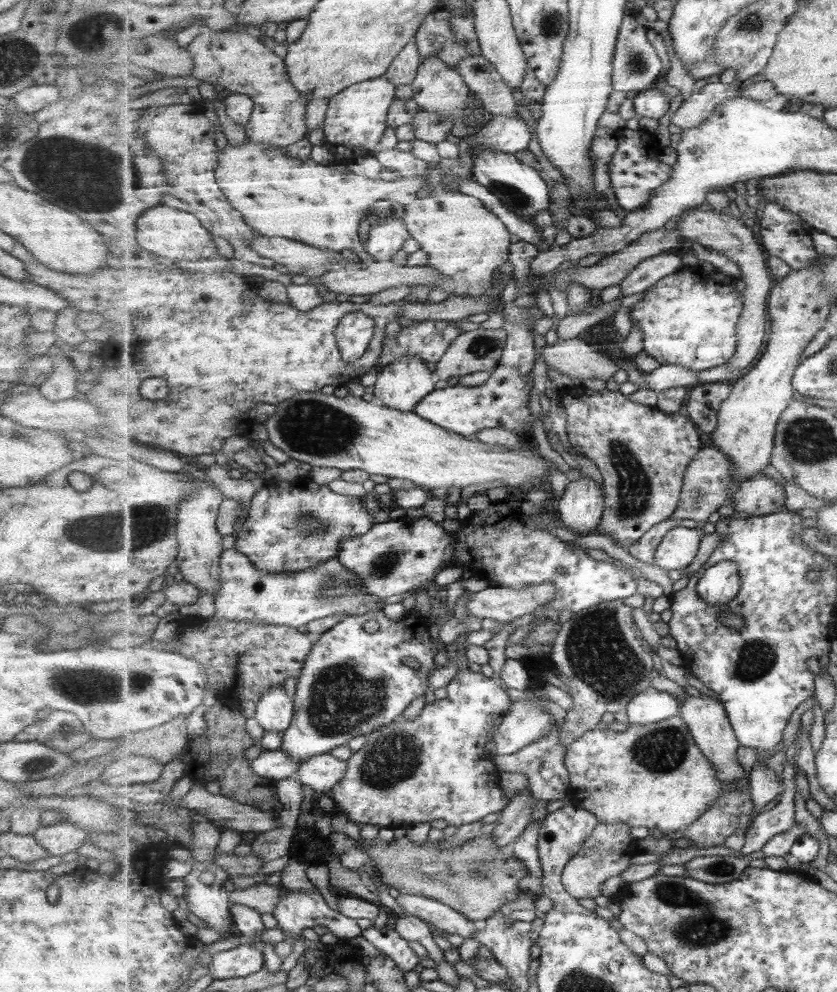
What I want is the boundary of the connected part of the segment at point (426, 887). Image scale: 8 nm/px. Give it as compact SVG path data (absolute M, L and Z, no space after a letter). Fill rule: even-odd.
M479 835L479 837L459 846L438 847L429 841L419 845L411 842L409 838L397 837L389 842L378 840L372 844L360 844L368 852L374 862L374 868L380 874L383 884L397 889L403 894L425 896L448 904L451 908L464 914L469 920L482 921L490 919L500 910L505 909L505 904L521 896L520 880L528 876L528 866L523 860L513 855L505 855L493 835Z

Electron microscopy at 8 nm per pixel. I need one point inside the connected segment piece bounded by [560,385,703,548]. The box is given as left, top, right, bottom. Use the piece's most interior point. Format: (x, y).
(642, 453)

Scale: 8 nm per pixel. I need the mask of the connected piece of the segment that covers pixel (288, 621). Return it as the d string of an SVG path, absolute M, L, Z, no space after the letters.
M233 547L223 552L220 569L221 589L212 596L216 620L248 620L263 625L301 628L311 621L331 615L365 615L369 611L382 609L383 599L367 593L363 578L343 567L337 557L301 572L263 572L251 558Z

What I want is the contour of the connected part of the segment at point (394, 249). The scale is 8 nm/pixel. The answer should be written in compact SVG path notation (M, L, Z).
M403 218L386 220L383 224L369 230L366 252L372 256L374 261L389 262L411 236Z

